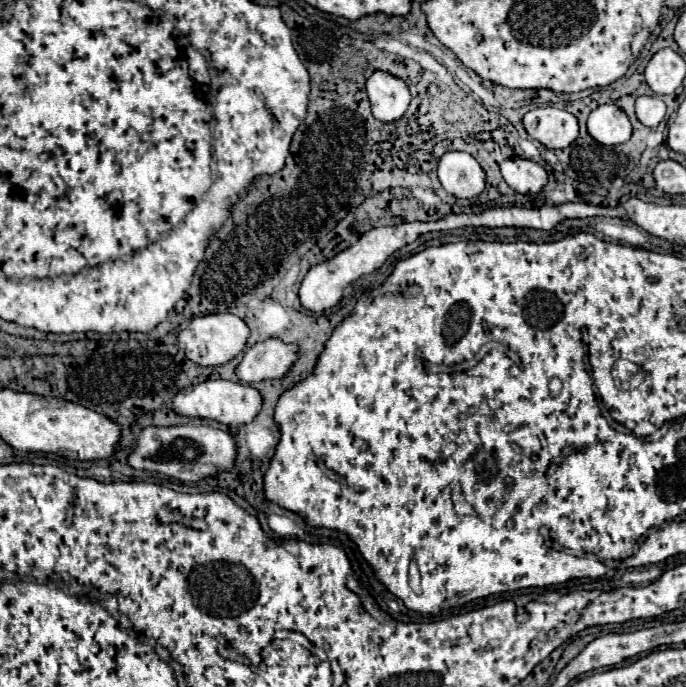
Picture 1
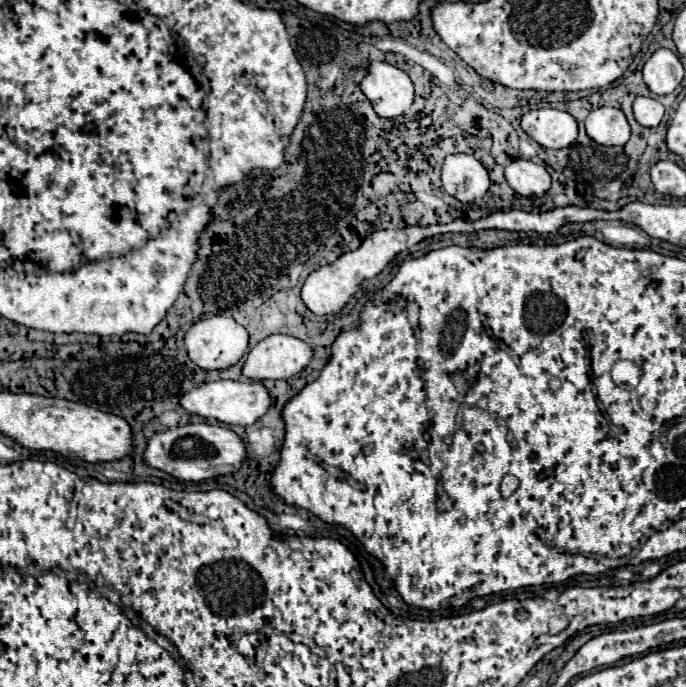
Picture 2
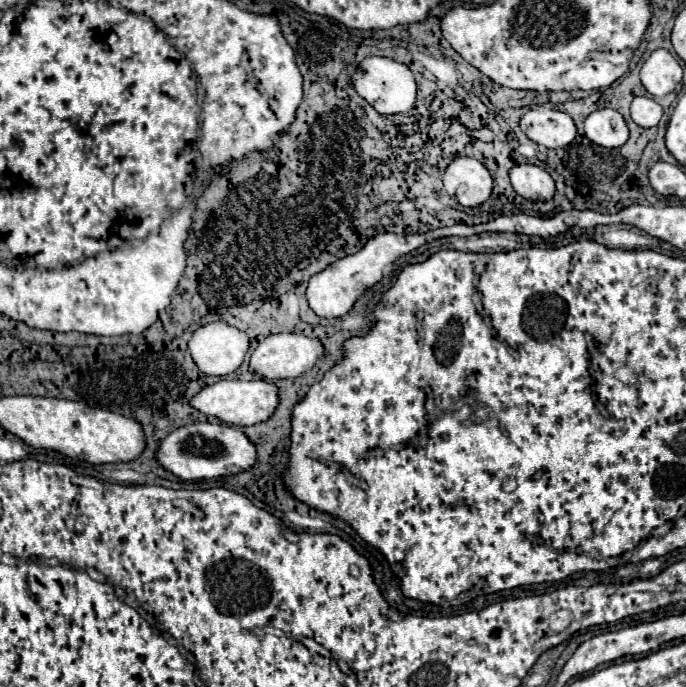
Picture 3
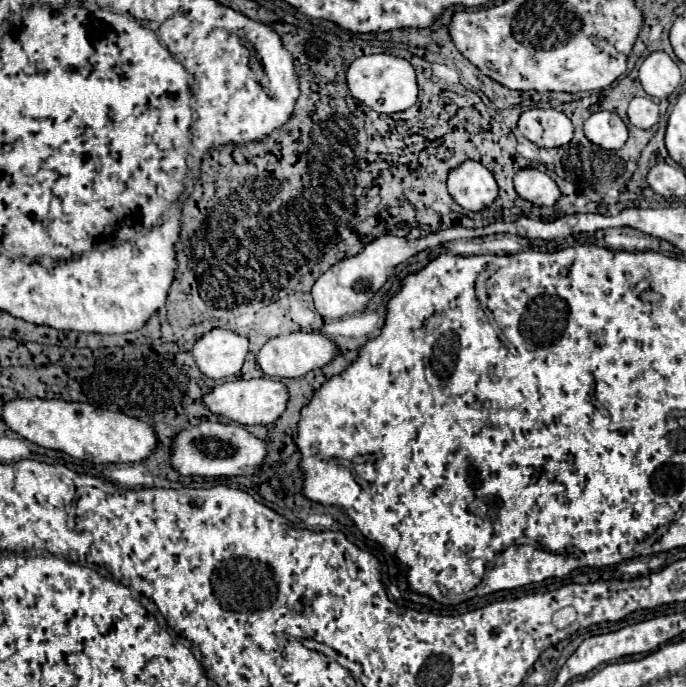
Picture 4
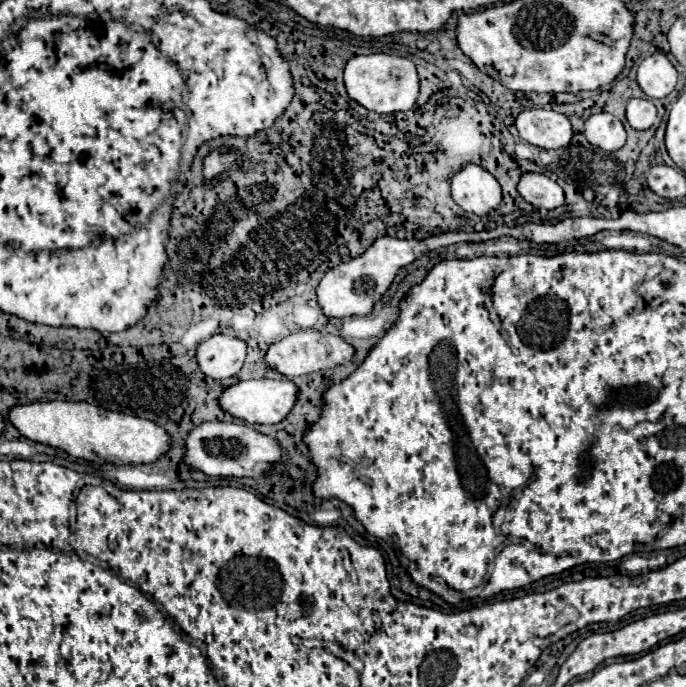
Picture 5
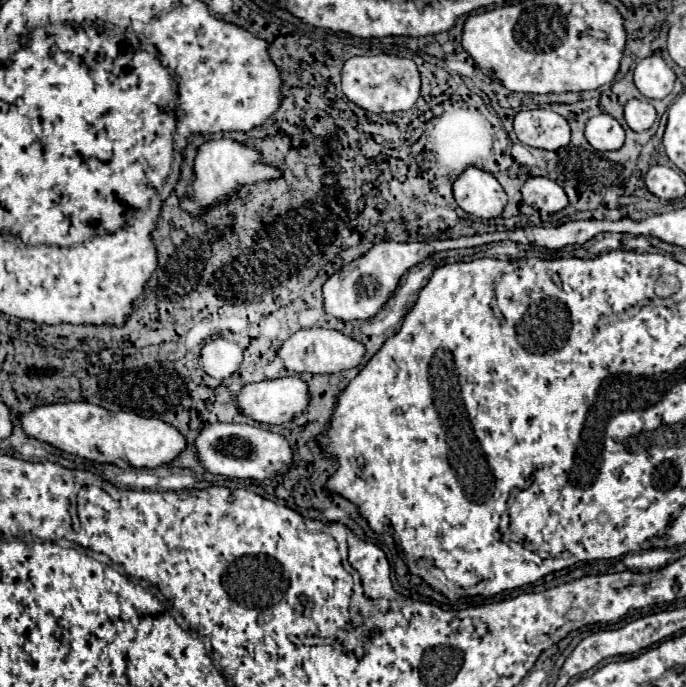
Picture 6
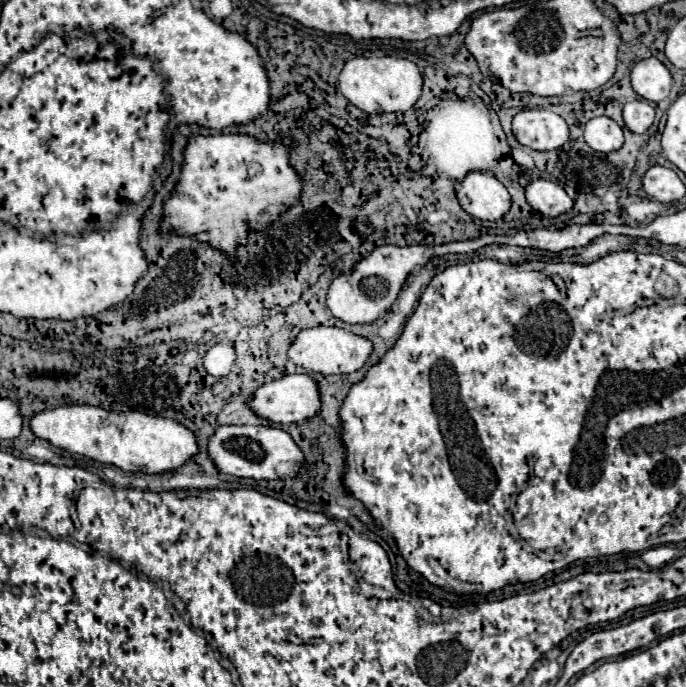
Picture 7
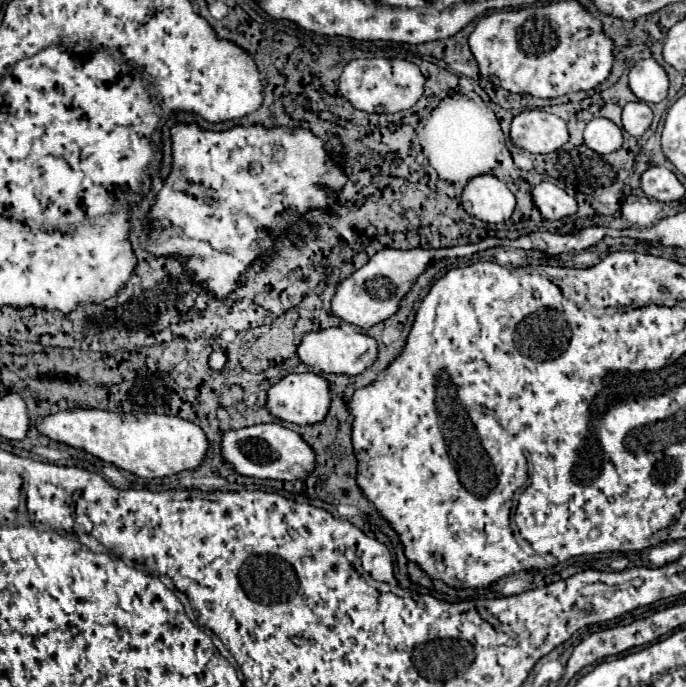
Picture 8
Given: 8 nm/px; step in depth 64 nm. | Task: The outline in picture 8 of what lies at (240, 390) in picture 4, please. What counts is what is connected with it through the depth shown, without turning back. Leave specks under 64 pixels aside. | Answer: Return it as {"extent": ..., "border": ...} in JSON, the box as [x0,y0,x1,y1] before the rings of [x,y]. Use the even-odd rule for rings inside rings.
{"extent":[266,372,328,424],"border":[[[312,372],[306,374],[288,374],[280,382],[272,384],[270,390],[266,392],[266,410],[284,422],[294,422],[294,424],[316,424],[324,420],[328,412],[328,382]]]}

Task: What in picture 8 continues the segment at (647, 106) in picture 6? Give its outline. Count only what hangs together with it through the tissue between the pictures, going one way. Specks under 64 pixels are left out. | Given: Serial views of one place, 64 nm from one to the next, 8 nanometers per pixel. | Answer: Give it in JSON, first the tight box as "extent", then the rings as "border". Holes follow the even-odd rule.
{"extent":[622,102,652,136],"border":[[[628,102],[622,110],[622,124],[630,136],[642,136],[652,124],[652,110],[646,102]]]}

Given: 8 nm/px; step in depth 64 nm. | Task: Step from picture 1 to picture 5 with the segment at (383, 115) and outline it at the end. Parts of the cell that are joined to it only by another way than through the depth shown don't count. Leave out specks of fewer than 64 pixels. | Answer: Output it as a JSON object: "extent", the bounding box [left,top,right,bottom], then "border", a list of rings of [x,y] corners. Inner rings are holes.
{"extent":[344,54,418,114],"border":[[[370,54],[370,56],[354,56],[344,70],[344,82],[348,96],[354,98],[368,110],[378,114],[392,114],[398,110],[410,110],[418,98],[418,76],[416,66],[402,56],[392,54]]]}

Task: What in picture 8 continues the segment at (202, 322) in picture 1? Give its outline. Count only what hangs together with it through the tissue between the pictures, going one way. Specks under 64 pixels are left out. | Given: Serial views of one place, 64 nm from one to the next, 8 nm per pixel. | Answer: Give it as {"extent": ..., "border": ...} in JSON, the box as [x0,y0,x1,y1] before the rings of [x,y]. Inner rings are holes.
{"extent":[208,350,228,372],"border":[[[214,350],[208,358],[208,366],[214,370],[214,372],[220,372],[224,370],[228,364],[228,354],[224,350]]]}

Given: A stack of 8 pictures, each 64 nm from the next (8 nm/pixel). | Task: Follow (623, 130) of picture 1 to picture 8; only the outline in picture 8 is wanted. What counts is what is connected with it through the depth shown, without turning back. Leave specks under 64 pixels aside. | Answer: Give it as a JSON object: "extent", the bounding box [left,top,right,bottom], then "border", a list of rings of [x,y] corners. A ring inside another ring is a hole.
{"extent":[584,118,622,154],"border":[[[594,118],[586,124],[584,144],[598,154],[610,154],[622,146],[622,130],[608,118]]]}

